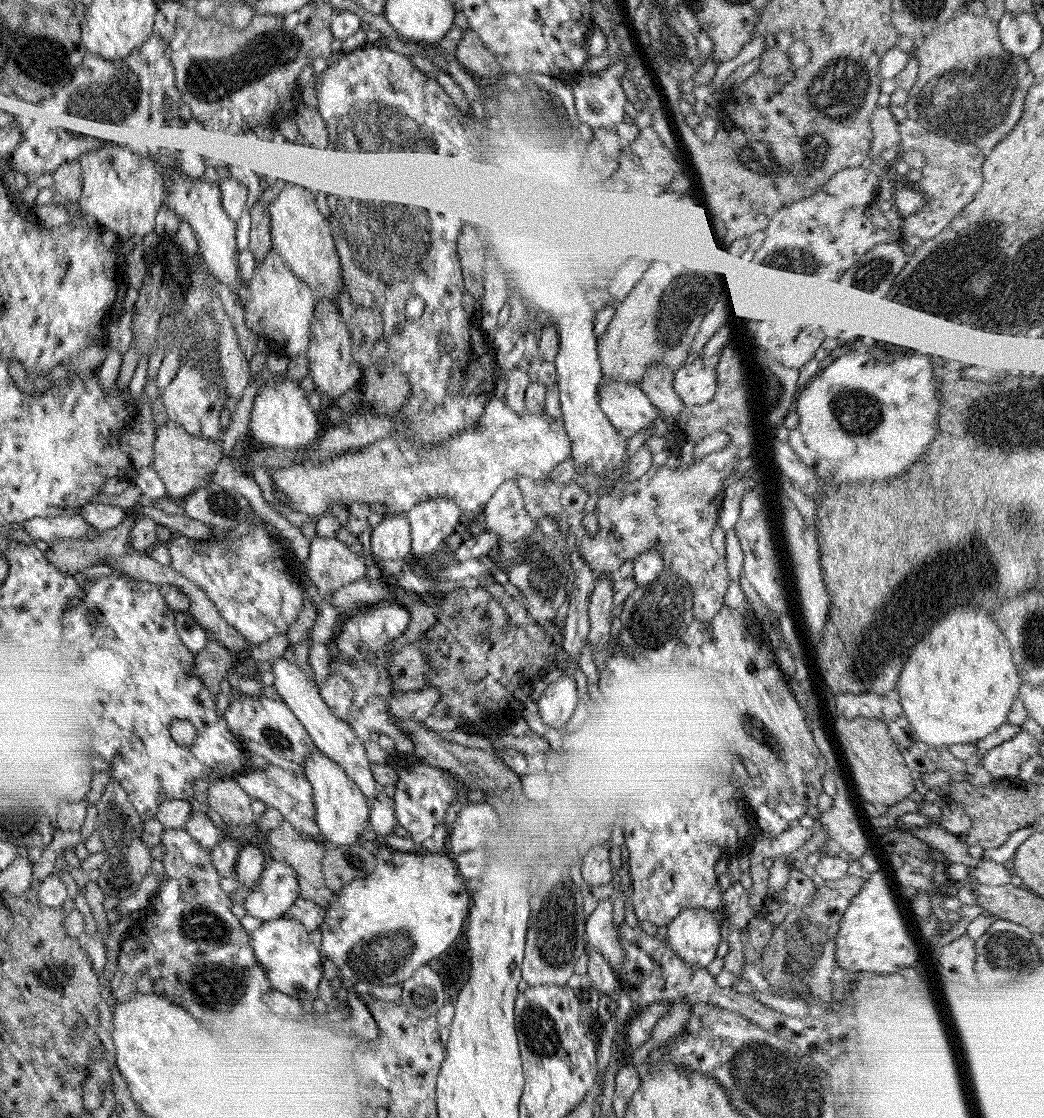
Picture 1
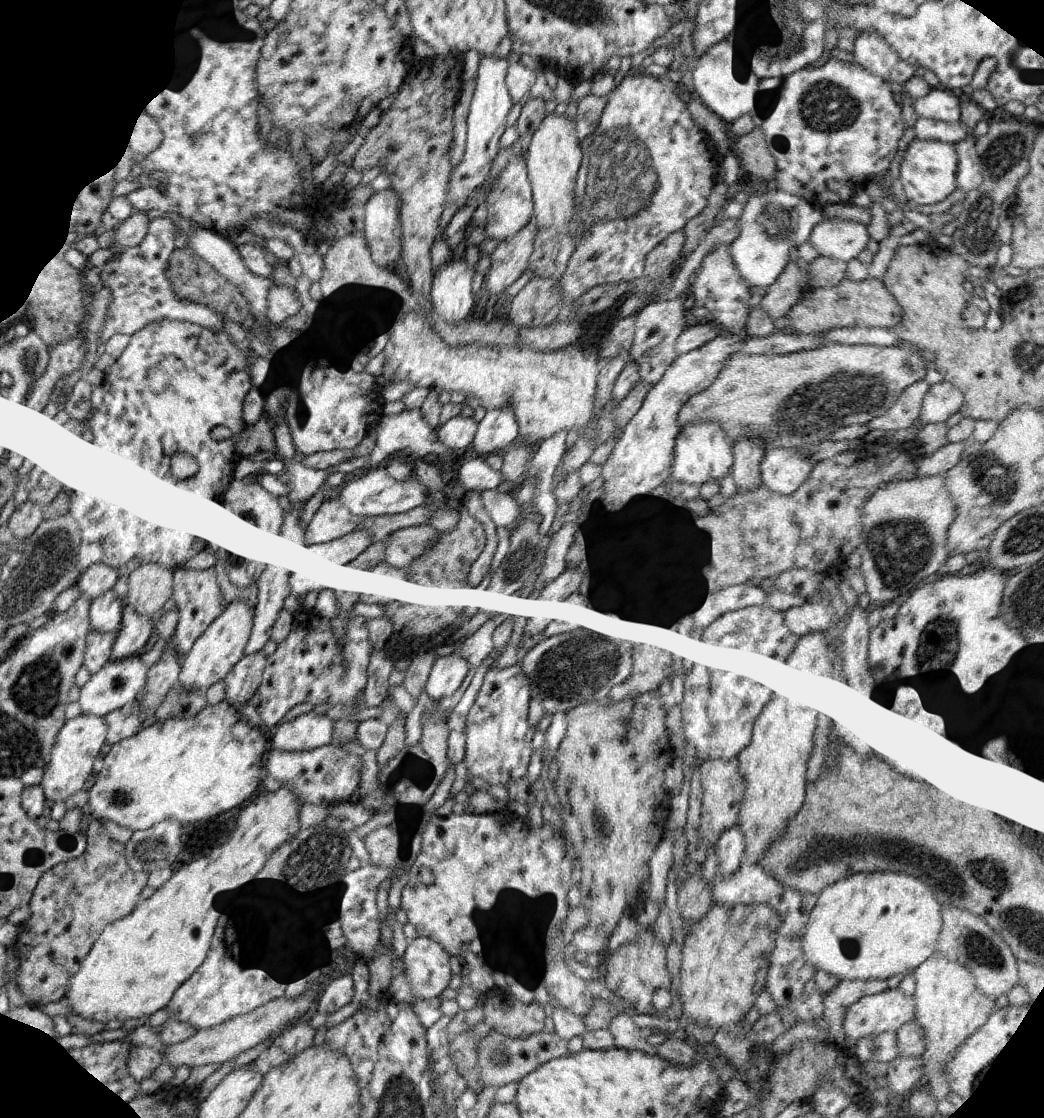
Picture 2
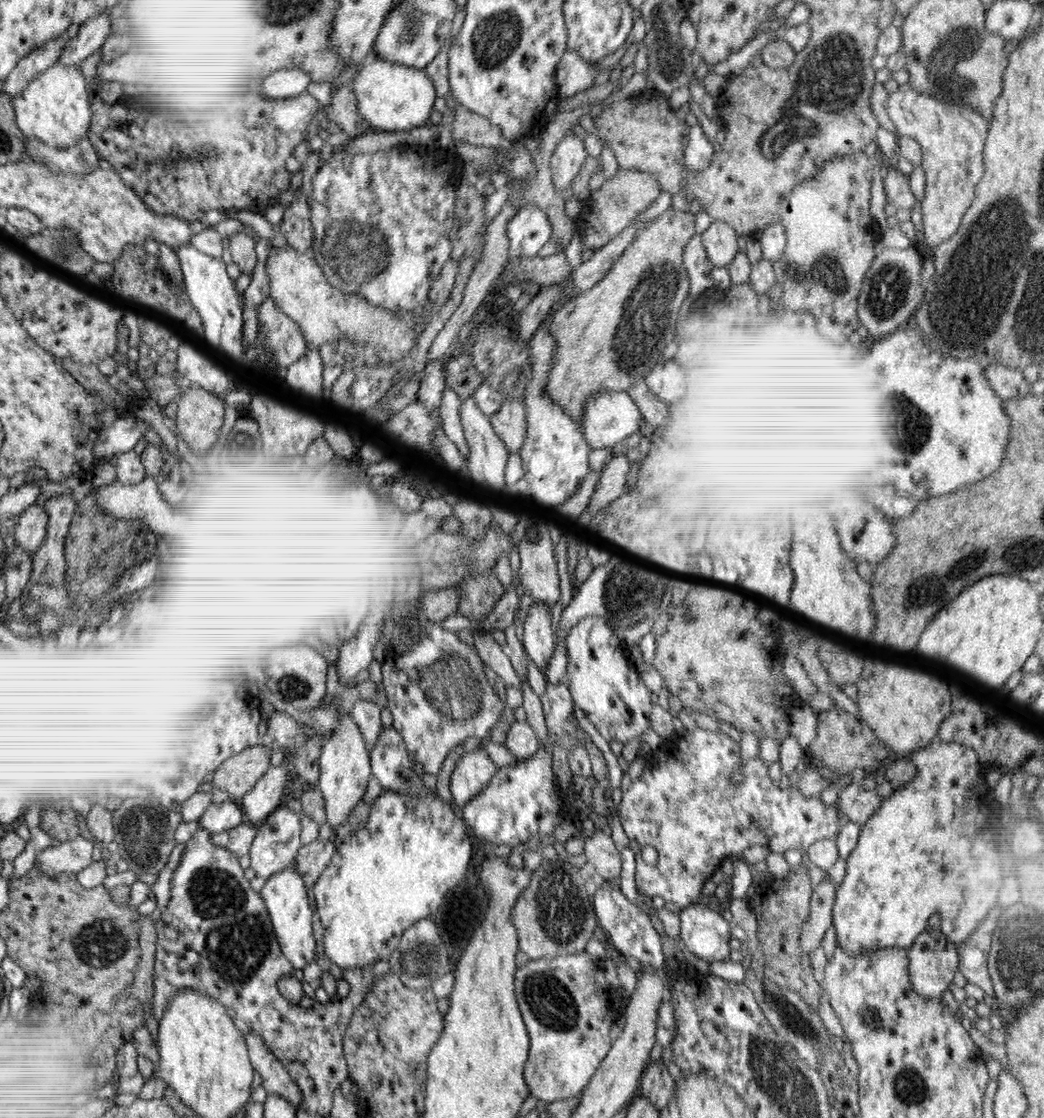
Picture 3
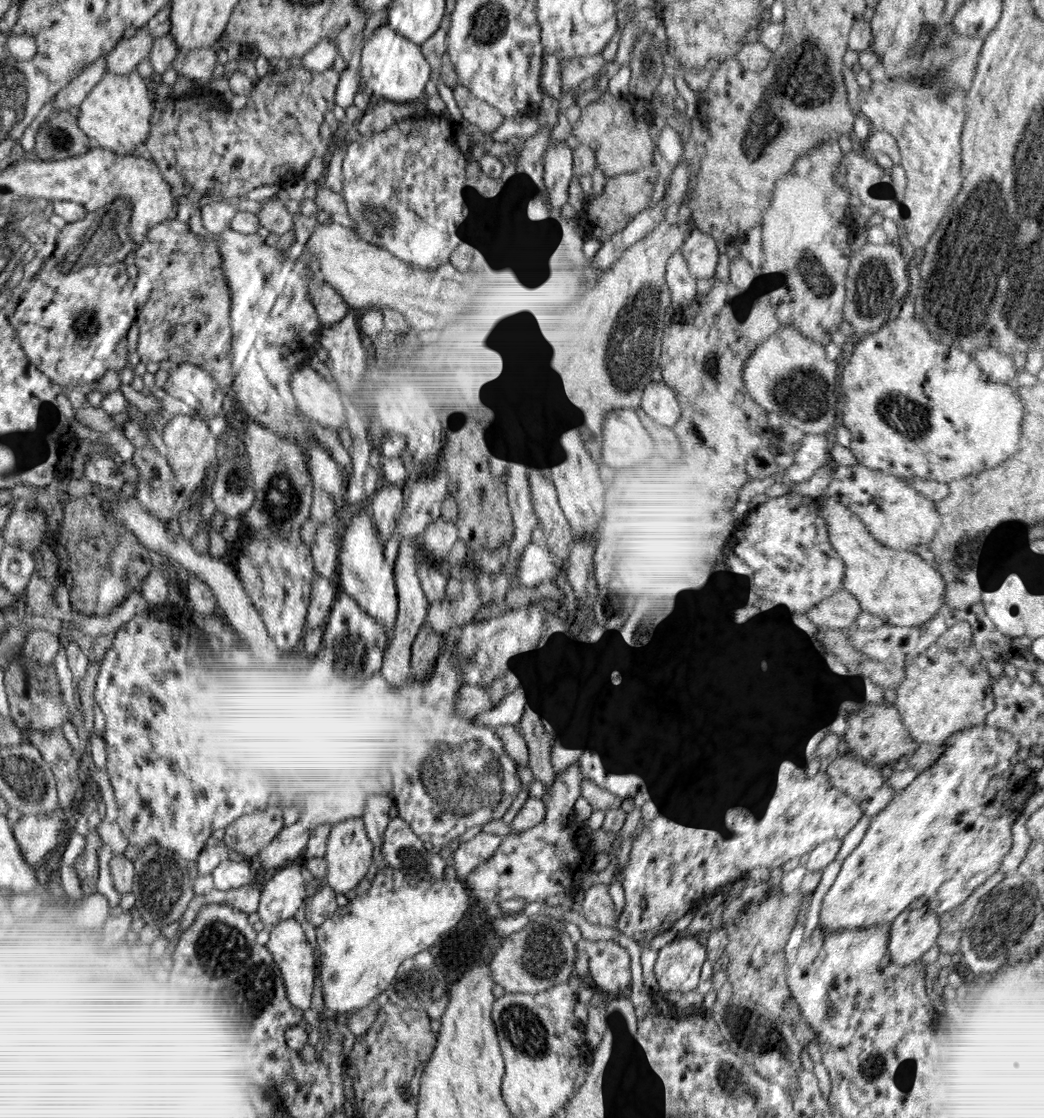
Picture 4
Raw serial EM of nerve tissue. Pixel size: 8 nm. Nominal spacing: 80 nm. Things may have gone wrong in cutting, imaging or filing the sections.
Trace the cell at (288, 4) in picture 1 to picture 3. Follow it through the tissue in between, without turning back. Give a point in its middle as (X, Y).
(291, 83)

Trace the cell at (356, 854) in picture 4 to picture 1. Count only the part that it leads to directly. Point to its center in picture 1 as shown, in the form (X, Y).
(343, 809)

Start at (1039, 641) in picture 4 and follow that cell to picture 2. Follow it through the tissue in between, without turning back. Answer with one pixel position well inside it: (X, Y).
(846, 994)

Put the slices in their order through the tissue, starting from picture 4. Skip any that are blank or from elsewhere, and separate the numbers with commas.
4, 3, 2, 1

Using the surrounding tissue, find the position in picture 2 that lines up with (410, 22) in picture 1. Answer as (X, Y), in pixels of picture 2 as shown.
(713, 92)

